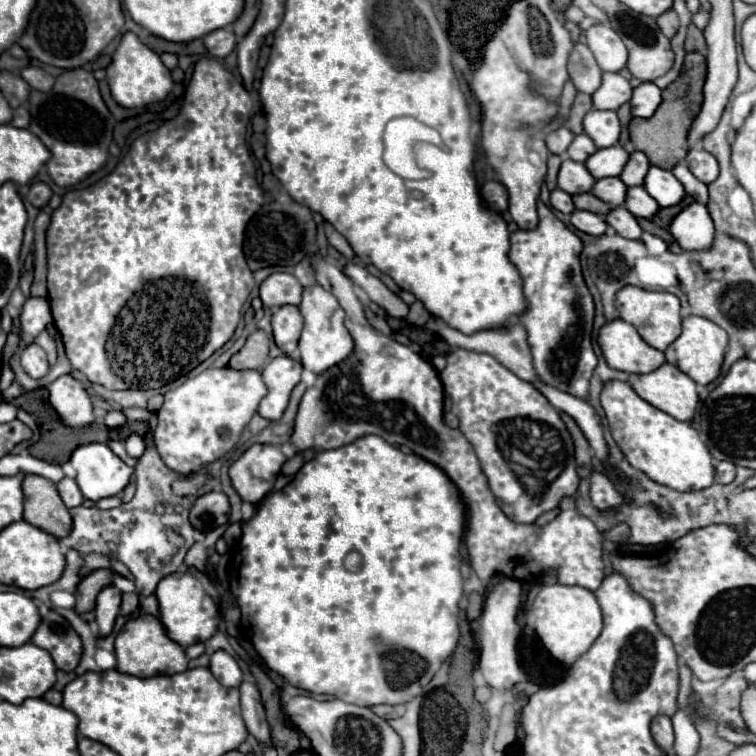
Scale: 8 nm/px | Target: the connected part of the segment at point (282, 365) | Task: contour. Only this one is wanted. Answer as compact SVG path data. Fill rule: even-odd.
M287 355L275 357L275 359L271 359L271 363L265 365L261 375L263 375L263 381L265 381L269 393L259 403L261 417L265 417L269 421L281 419L281 415L289 403L289 395L291 395L293 387L301 379L301 371L303 371L301 361L287 357Z

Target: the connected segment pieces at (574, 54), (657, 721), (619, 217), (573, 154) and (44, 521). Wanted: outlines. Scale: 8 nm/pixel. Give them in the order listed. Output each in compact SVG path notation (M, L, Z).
M577 43L569 53L567 71L575 89L581 93L591 95L601 85L601 69L597 67L597 61L593 59L593 53L589 51L589 47L583 43Z
M659 715L653 719L651 723L651 735L655 739L655 743L665 751L669 753L673 749L673 727L671 727L671 719L665 717L665 715Z
M623 205L611 209L607 213L605 221L607 221L607 225L611 225L625 239L641 239L641 235L643 235L643 229L639 227L637 219Z
M575 135L573 143L569 145L567 149L567 155L573 159L573 161L585 161L589 155L593 155L597 151L595 143L587 137L587 135Z
M25 475L23 479L25 493L25 513L23 519L57 539L67 537L73 527L69 509L59 497L57 485L39 475Z

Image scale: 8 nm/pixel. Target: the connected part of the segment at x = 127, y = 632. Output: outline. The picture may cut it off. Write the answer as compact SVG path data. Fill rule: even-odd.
M143 613L139 617L129 619L115 639L115 655L117 655L117 671L129 673L135 677L153 677L153 675L173 675L187 669L185 649L169 639L159 617Z

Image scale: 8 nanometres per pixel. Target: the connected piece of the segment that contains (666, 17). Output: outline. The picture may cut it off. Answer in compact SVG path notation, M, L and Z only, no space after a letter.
M669 9L669 11L665 11L663 15L657 17L657 25L663 31L663 35L671 39L679 29L679 17L677 17L677 13L673 9Z

